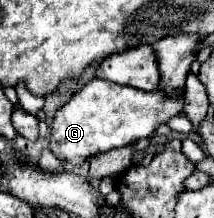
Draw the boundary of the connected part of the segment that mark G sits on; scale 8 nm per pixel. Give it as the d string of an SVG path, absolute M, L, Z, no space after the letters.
M94 78L56 112L50 134L50 150L62 160L82 164L86 158L98 152L108 152L112 148L134 144L142 138L152 138L158 126L166 124L172 116L180 116L184 106L184 92L166 94L162 88L144 92L132 86Z

